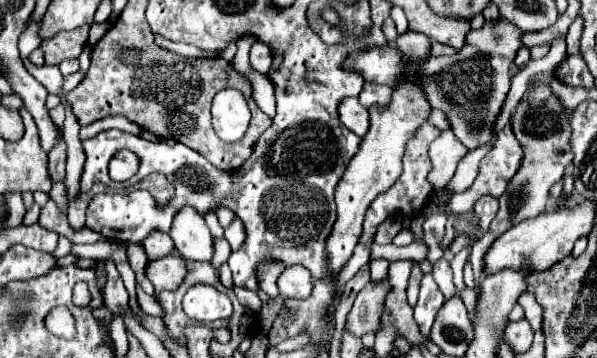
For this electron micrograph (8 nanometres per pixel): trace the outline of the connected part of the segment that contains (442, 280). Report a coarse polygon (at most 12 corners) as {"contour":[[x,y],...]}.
{"contour":[[446,259],[434,263],[434,281],[446,299],[456,295]]}

